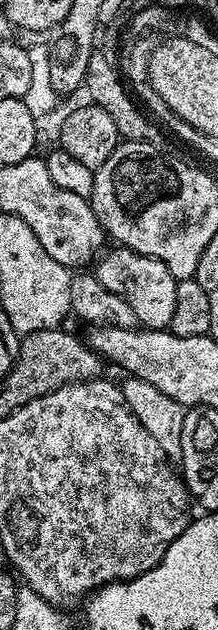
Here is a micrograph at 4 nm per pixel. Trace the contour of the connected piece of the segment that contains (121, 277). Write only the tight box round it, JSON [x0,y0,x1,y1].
[94,248,178,330]

